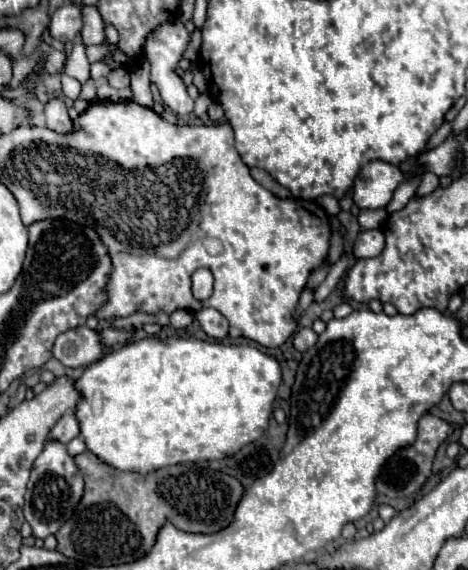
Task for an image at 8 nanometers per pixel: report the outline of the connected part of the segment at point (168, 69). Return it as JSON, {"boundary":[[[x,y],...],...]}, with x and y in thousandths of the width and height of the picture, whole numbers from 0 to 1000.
{"boundary":[[[374,33],[374,37],[357,37],[357,40],[331,47],[331,54],[323,54],[323,61],[314,61],[314,72],[306,79],[306,100],[323,111],[323,146],[335,149],[335,156],[344,163],[344,177],[357,188],[365,188],[370,198],[378,198],[382,205],[412,195],[412,174],[400,167],[387,135],[374,128],[378,107],[387,104],[400,75],[404,75],[404,54],[382,33]]]}

